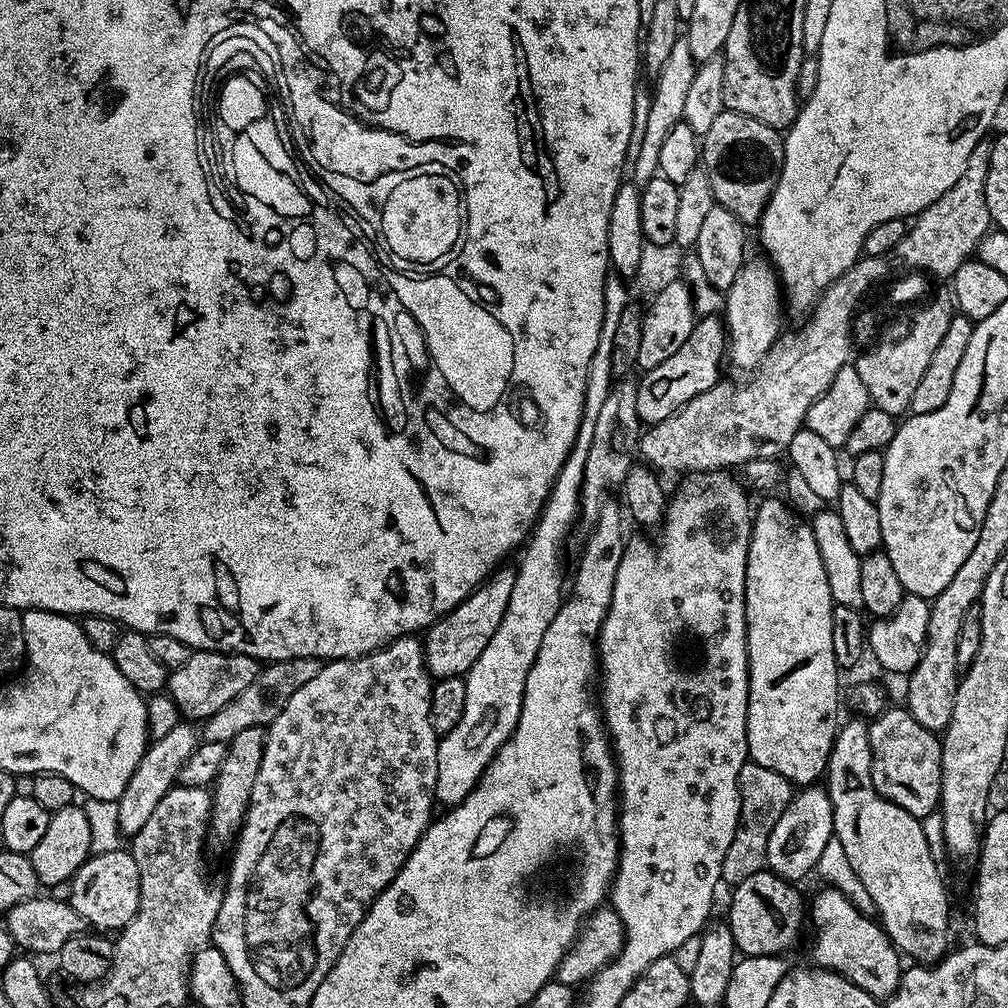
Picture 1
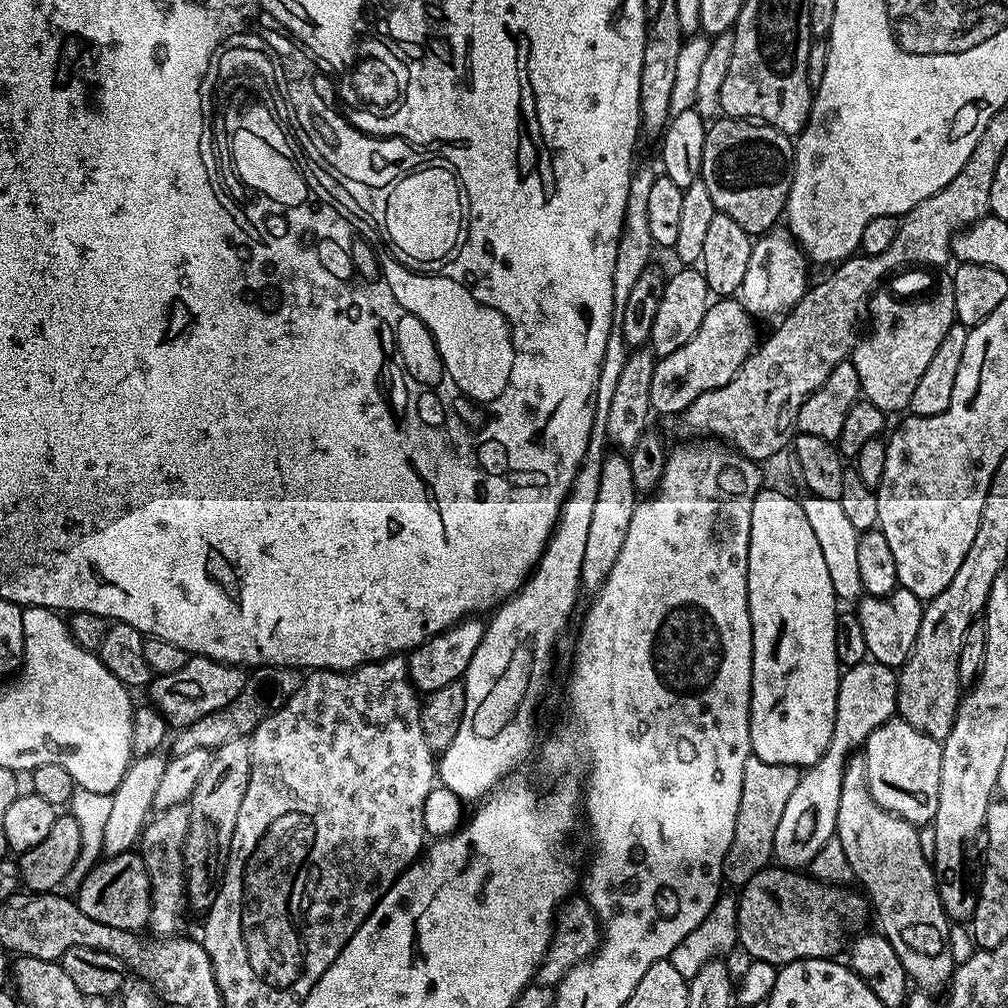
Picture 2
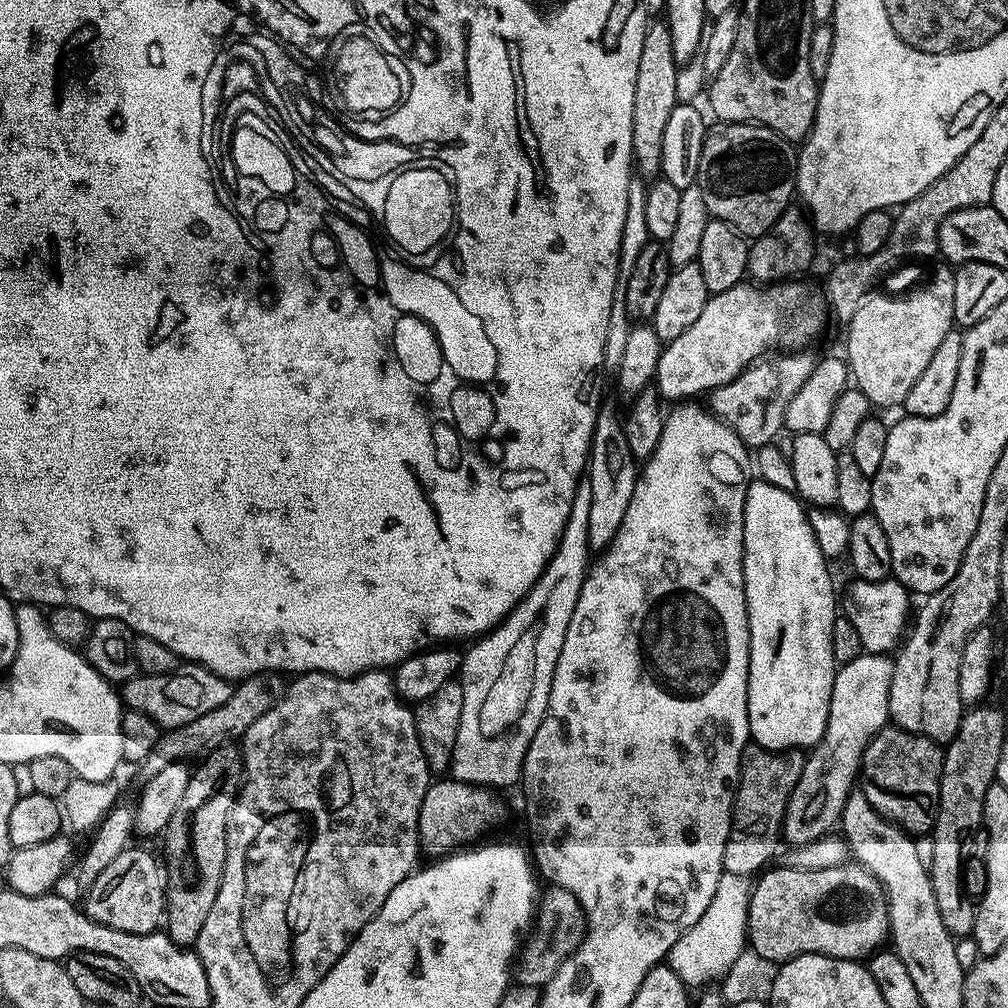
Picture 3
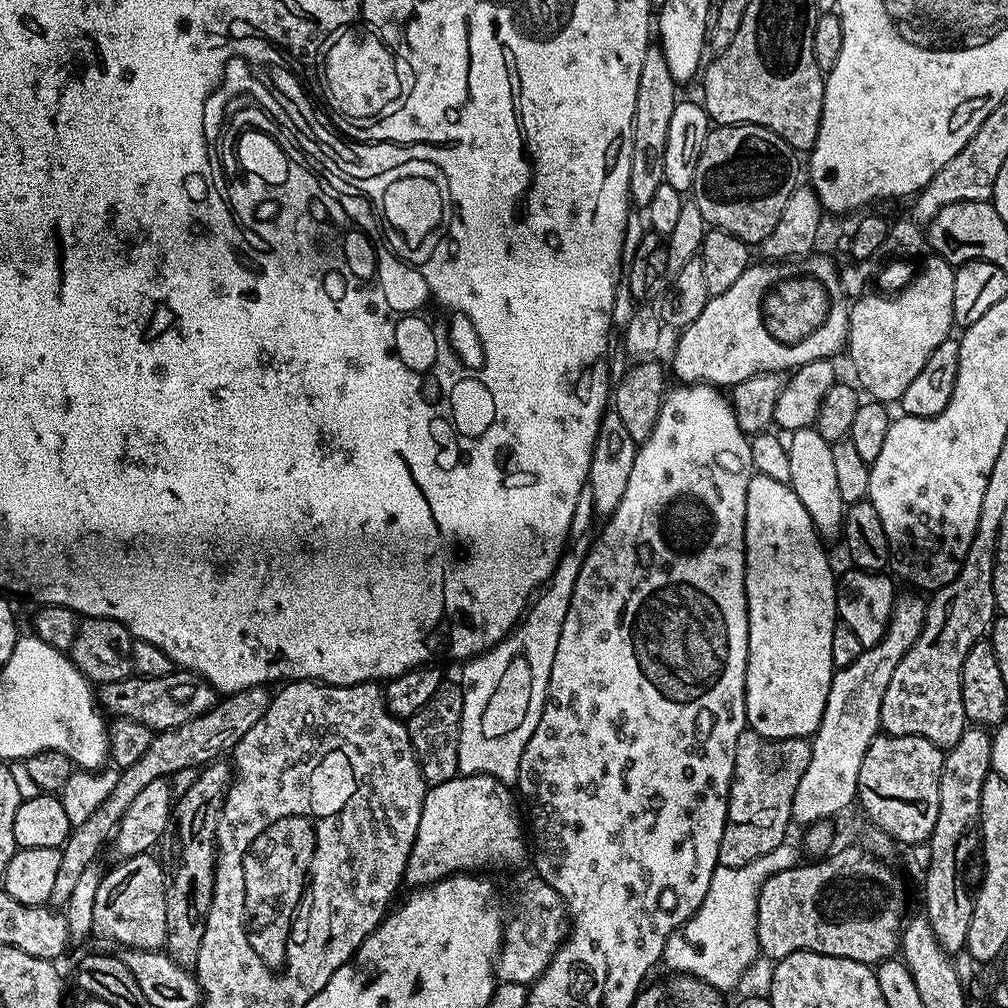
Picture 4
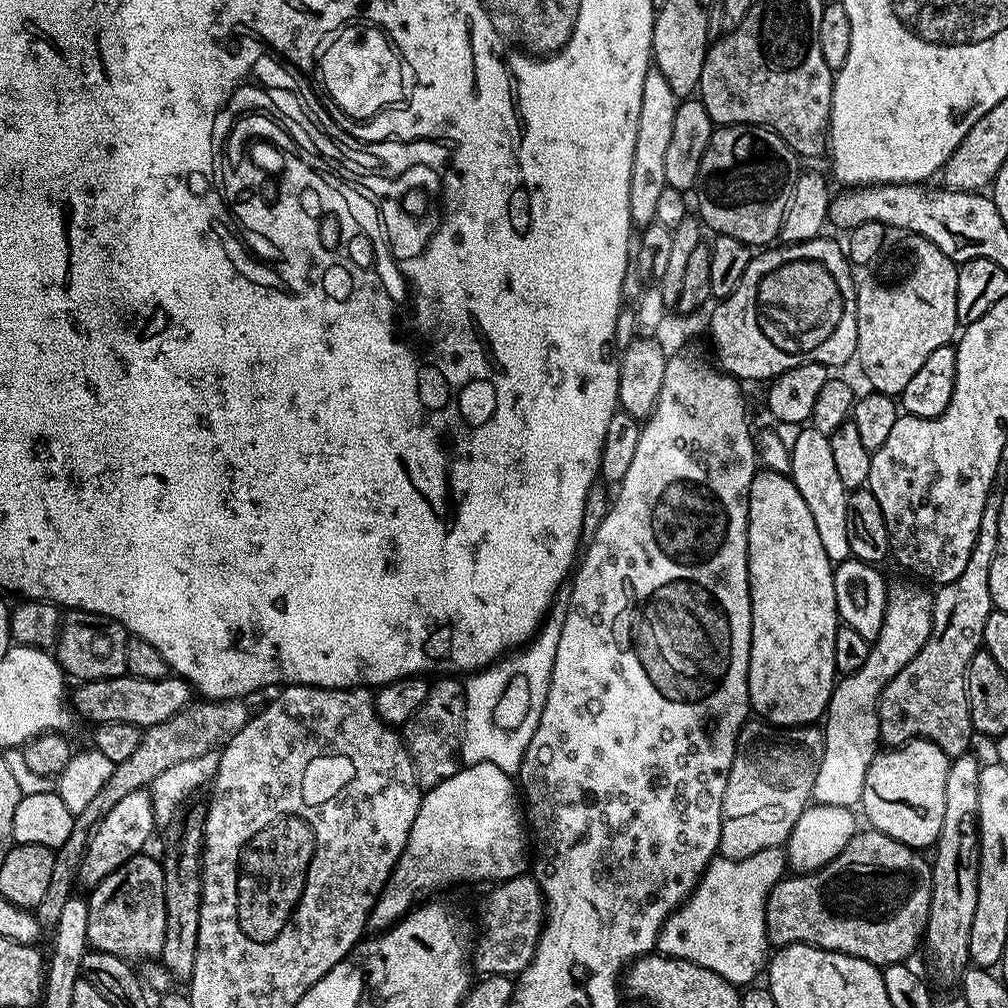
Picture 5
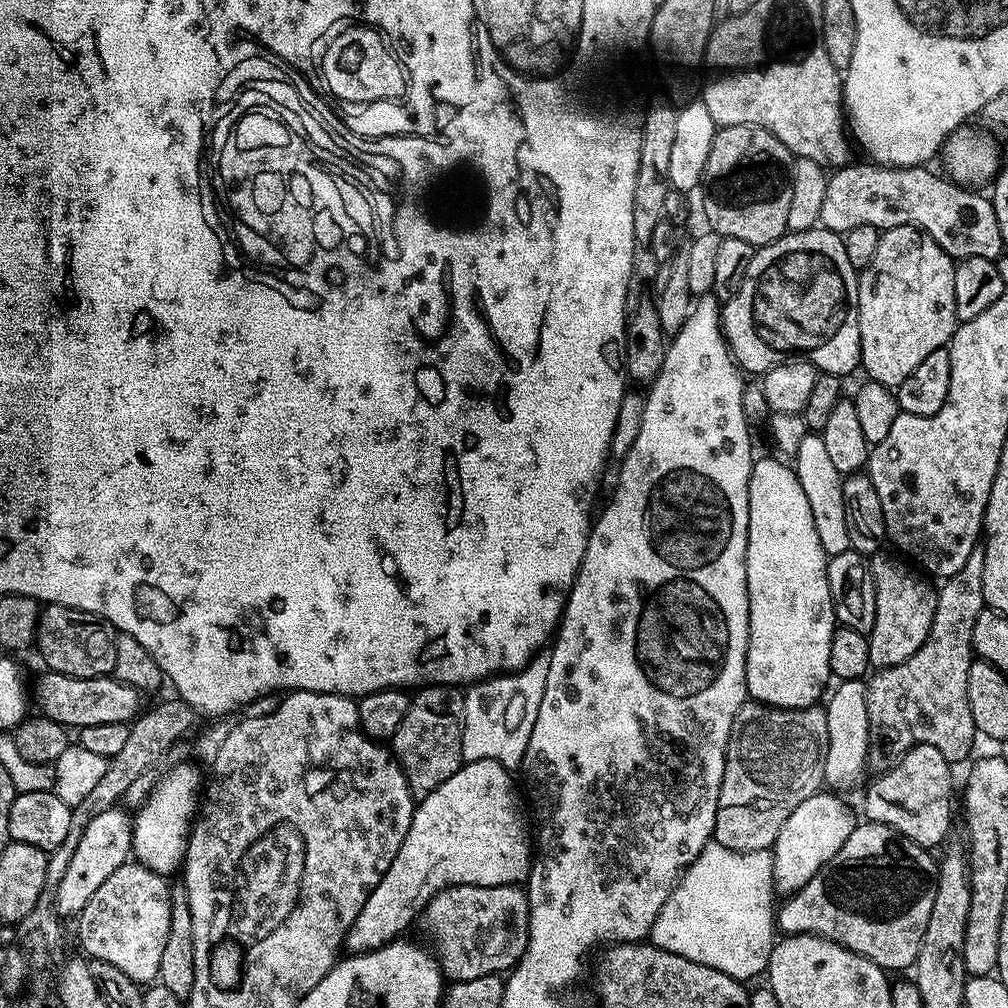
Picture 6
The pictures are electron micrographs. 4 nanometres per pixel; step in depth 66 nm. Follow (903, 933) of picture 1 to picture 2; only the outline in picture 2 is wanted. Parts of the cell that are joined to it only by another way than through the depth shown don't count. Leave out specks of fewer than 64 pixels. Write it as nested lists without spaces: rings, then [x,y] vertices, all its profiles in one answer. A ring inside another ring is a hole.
[[[856,754],[844,765],[842,792],[838,794],[838,818],[836,819],[836,837],[842,842],[842,850],[846,850],[846,862],[850,862],[852,875],[859,887],[866,893],[870,901],[874,920],[880,923],[879,931],[894,946],[894,954],[902,962],[911,983],[922,990],[943,989],[952,979],[954,963],[951,958],[948,927],[950,921],[942,906],[942,898],[938,898],[936,889],[936,873],[932,870],[926,848],[920,845],[917,825],[898,818],[893,812],[882,810],[868,789],[866,768],[863,755]]]

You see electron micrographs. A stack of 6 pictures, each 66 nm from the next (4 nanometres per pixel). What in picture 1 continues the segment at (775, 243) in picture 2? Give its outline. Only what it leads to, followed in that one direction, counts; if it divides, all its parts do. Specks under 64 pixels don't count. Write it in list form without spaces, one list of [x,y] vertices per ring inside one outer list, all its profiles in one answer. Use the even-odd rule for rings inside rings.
[[[749,259],[742,266],[734,286],[726,290],[722,319],[726,325],[726,360],[741,368],[744,374],[751,373],[766,358],[778,337],[780,328],[780,300],[782,304],[782,281],[767,259]]]

